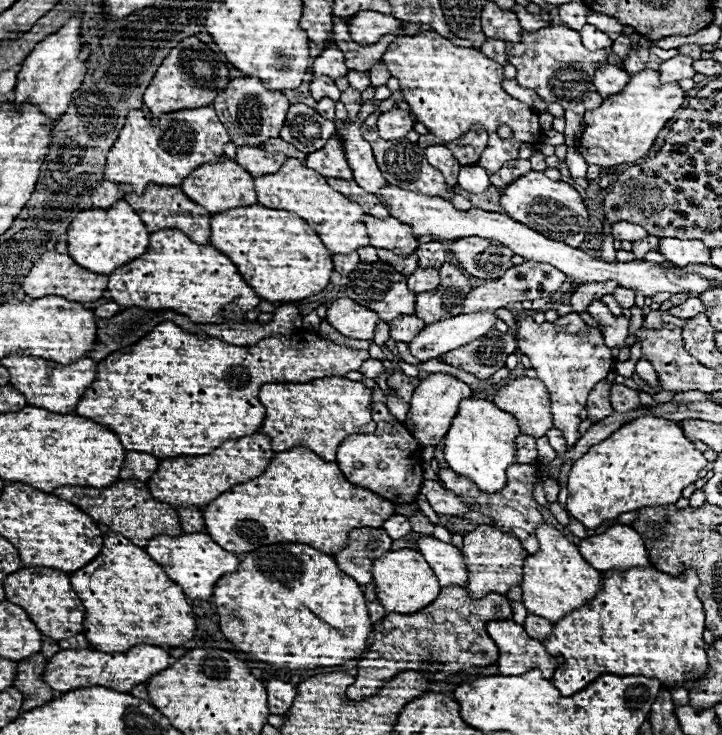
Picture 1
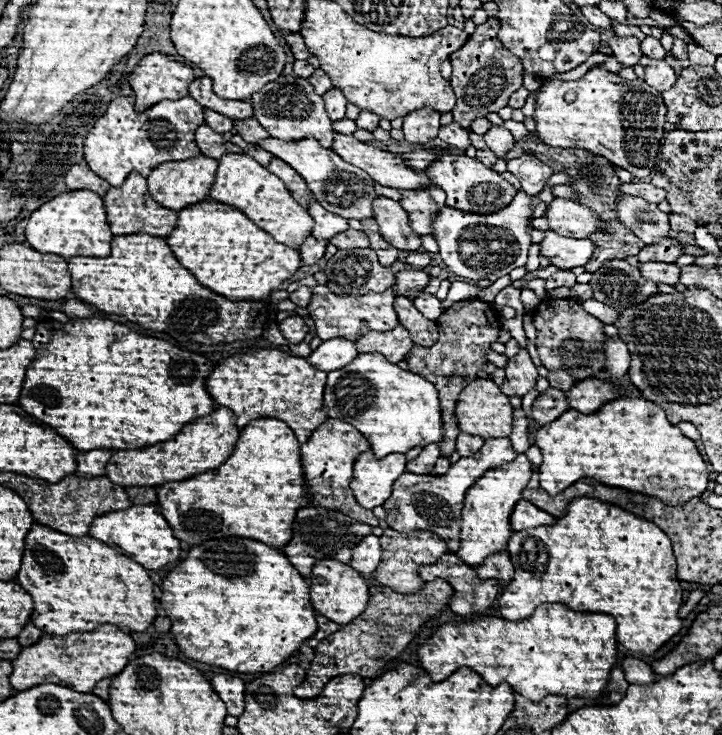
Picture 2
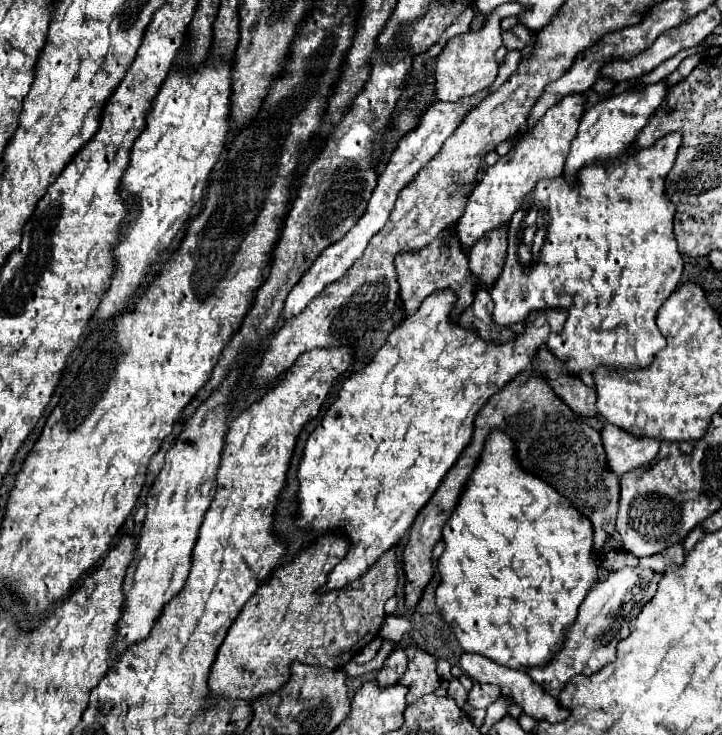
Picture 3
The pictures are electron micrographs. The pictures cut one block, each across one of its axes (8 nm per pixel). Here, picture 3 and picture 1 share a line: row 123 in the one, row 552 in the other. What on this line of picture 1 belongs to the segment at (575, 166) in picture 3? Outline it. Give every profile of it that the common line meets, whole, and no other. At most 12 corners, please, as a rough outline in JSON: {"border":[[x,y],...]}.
{"border":[[614,524],[580,542],[596,570],[652,568],[636,530]]}

